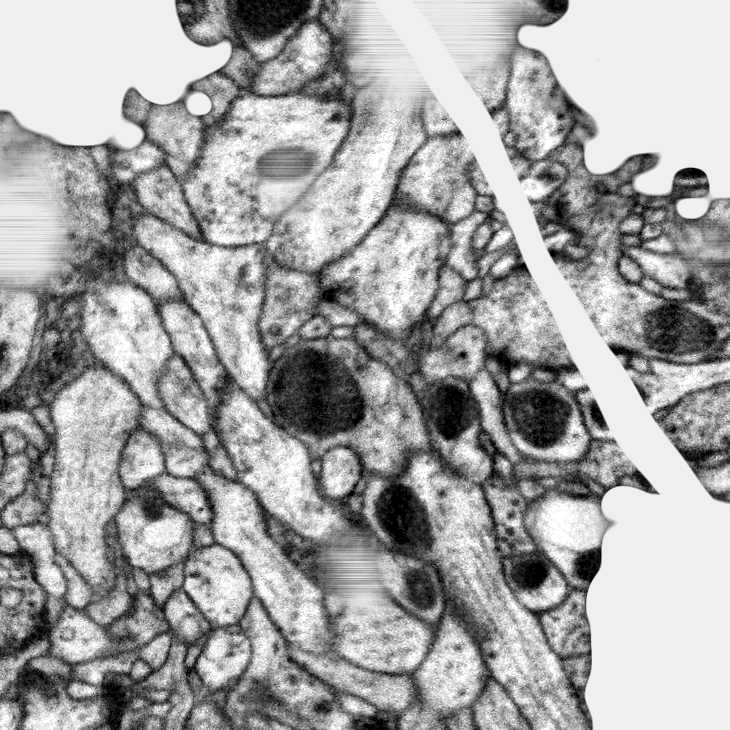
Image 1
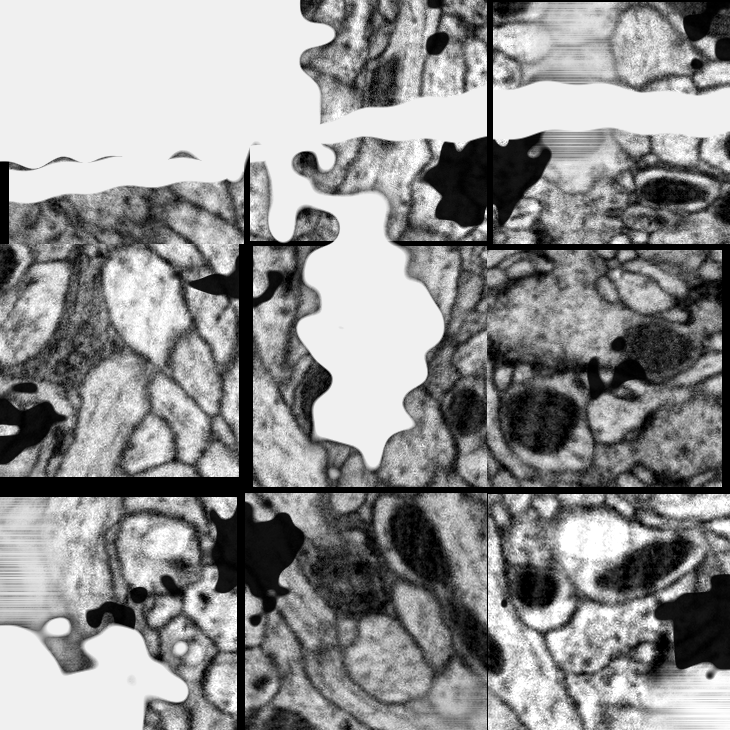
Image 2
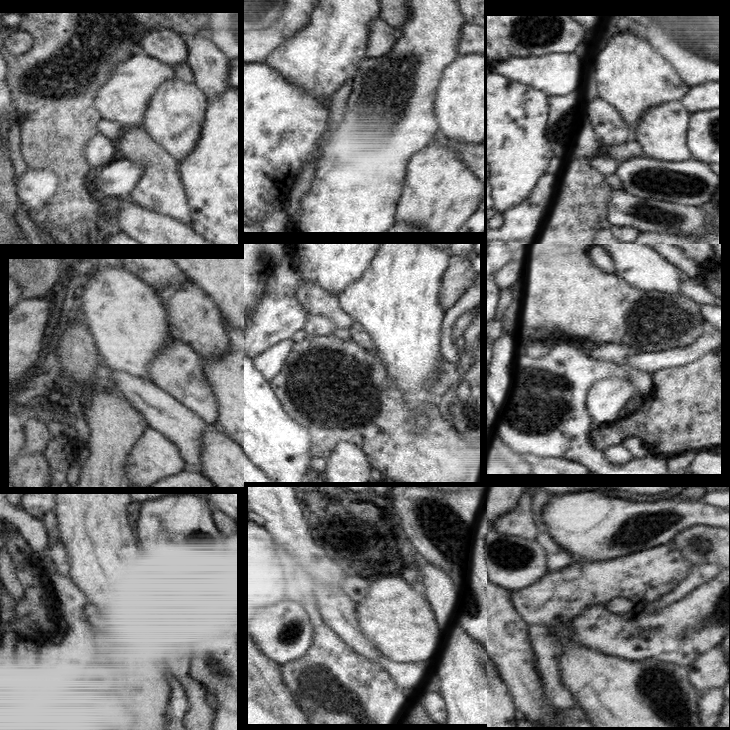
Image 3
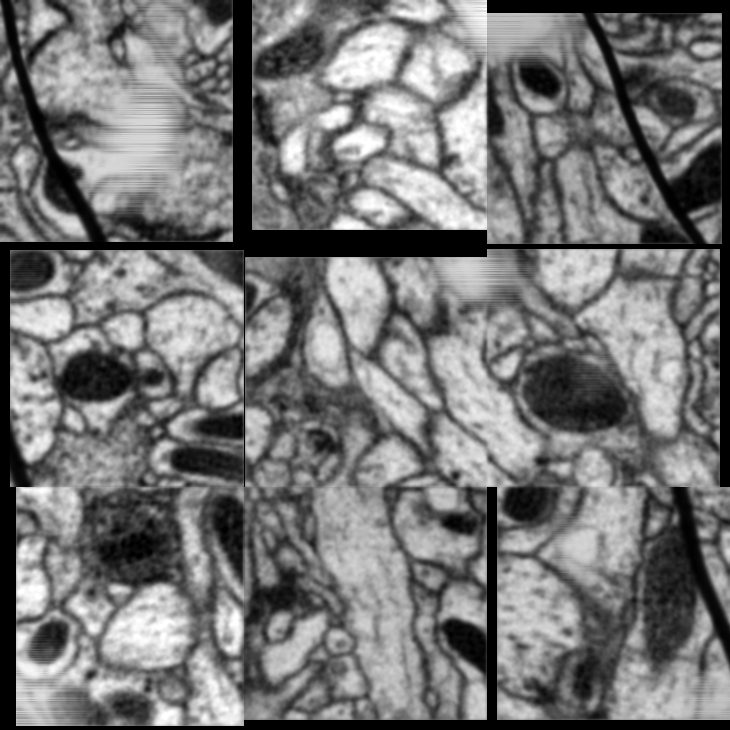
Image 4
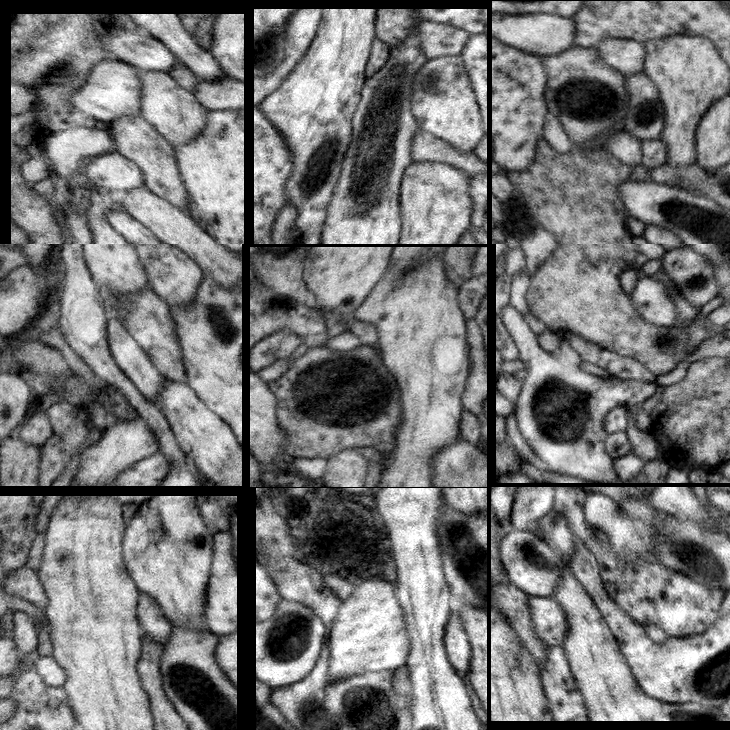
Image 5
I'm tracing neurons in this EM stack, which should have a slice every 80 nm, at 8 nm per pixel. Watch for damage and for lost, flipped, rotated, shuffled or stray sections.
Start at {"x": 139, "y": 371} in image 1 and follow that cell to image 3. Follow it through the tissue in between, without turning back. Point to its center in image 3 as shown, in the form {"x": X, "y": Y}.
{"x": 126, "y": 316}

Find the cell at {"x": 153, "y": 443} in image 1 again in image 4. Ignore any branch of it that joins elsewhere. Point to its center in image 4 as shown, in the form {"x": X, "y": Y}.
{"x": 396, "y": 457}

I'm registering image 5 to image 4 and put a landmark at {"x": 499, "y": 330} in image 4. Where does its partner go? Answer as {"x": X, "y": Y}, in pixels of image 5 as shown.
{"x": 277, "y": 339}

